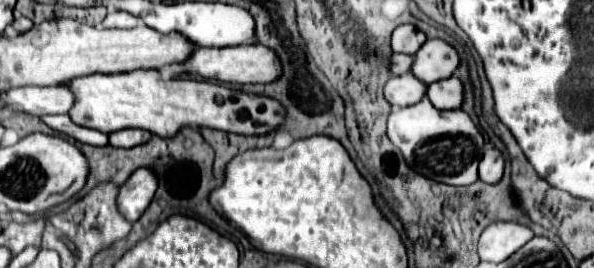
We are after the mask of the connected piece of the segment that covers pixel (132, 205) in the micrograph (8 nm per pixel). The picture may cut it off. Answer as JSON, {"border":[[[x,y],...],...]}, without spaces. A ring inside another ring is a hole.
{"border":[[[137,169],[133,175],[119,187],[117,209],[127,221],[137,221],[143,211],[149,207],[157,189],[157,179],[149,169]]]}

